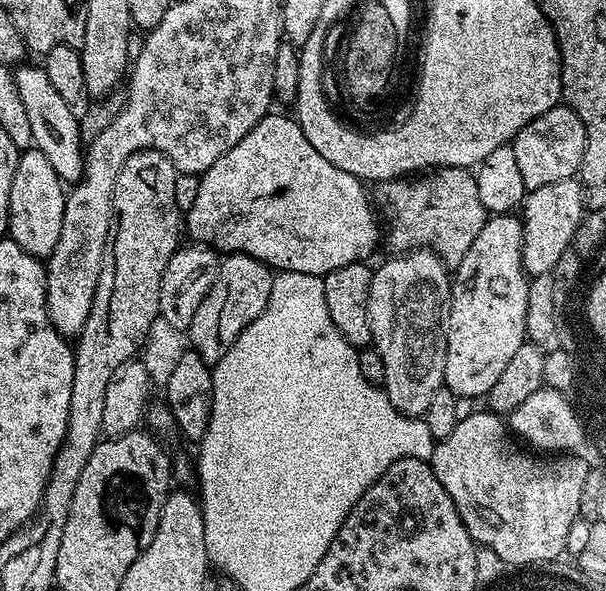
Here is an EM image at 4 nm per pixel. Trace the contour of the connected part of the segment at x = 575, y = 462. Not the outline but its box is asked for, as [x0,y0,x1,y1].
[430,412,589,567]

